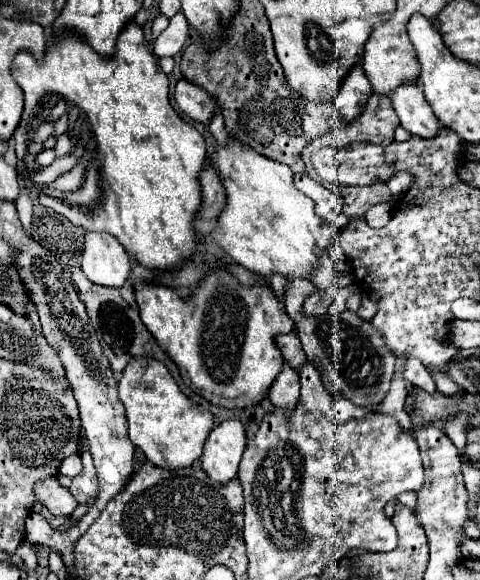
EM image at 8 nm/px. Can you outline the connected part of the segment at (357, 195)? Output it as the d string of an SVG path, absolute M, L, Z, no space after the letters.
M335 183L335 185L329 185L329 189L345 197L345 215L349 215L351 219L365 217L365 213L373 205L391 201L391 193L385 183L371 183L365 187L347 187L347 185Z

